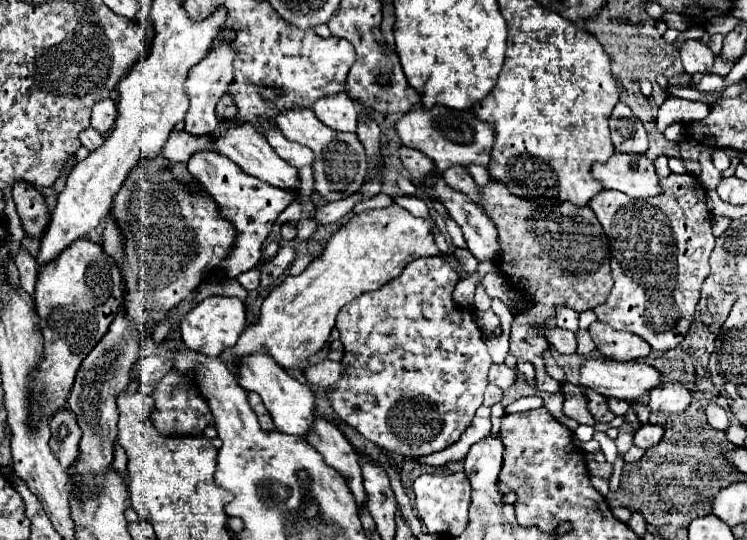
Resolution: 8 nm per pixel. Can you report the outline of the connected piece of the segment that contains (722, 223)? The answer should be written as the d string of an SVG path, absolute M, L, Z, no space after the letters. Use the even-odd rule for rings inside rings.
M715 216L712 223L712 231L715 237L719 237L726 232L731 224L731 219L724 216Z

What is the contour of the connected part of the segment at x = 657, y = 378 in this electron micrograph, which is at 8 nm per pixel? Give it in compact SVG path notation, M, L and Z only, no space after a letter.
M587 359L581 365L579 385L585 385L605 397L639 399L653 387L663 385L663 375L655 367L639 361L603 361Z

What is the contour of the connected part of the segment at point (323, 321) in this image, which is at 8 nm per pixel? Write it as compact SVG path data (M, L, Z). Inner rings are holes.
M397 203L355 215L329 239L321 259L313 259L301 275L287 277L273 287L263 301L259 321L249 325L239 341L219 357L235 377L239 361L253 351L269 353L279 367L291 371L297 363L307 363L309 357L327 343L331 329L335 327L335 317L343 305L363 293L383 287L413 259L431 255L439 255L431 233L431 221L413 217Z

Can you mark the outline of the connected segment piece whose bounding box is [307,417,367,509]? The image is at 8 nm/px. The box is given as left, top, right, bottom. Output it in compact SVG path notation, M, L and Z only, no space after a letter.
M315 417L315 425L309 431L307 441L323 455L329 467L333 467L337 473L345 477L347 487L351 489L357 507L361 509L367 503L367 493L363 489L363 477L355 447L345 439L345 435L333 423L325 421L323 417Z

